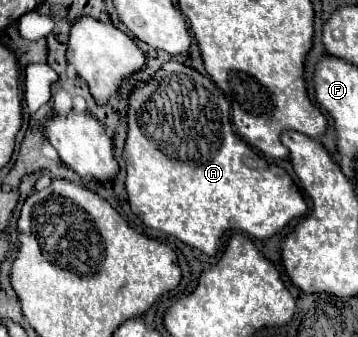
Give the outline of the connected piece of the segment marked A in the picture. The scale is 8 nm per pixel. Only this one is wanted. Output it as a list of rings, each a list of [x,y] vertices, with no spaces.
[[[176,61],[162,63],[162,67],[156,71],[156,79],[150,79],[150,81],[144,81],[142,85],[132,87],[132,91],[128,93],[128,133],[126,133],[126,145],[122,151],[122,159],[126,163],[126,183],[124,185],[126,185],[126,195],[128,195],[132,213],[136,213],[146,227],[172,235],[172,237],[180,239],[182,243],[204,251],[206,255],[214,255],[218,251],[220,239],[228,231],[242,231],[252,237],[258,237],[258,239],[268,239],[274,233],[278,233],[284,225],[288,225],[292,219],[302,217],[308,211],[308,205],[306,205],[304,197],[300,195],[292,177],[278,165],[270,165],[256,149],[252,149],[248,143],[244,143],[240,139],[240,135],[234,131],[232,121],[230,121],[230,105],[228,105],[224,93],[206,75],[198,73],[196,69],[192,69],[188,65],[176,63]]]

